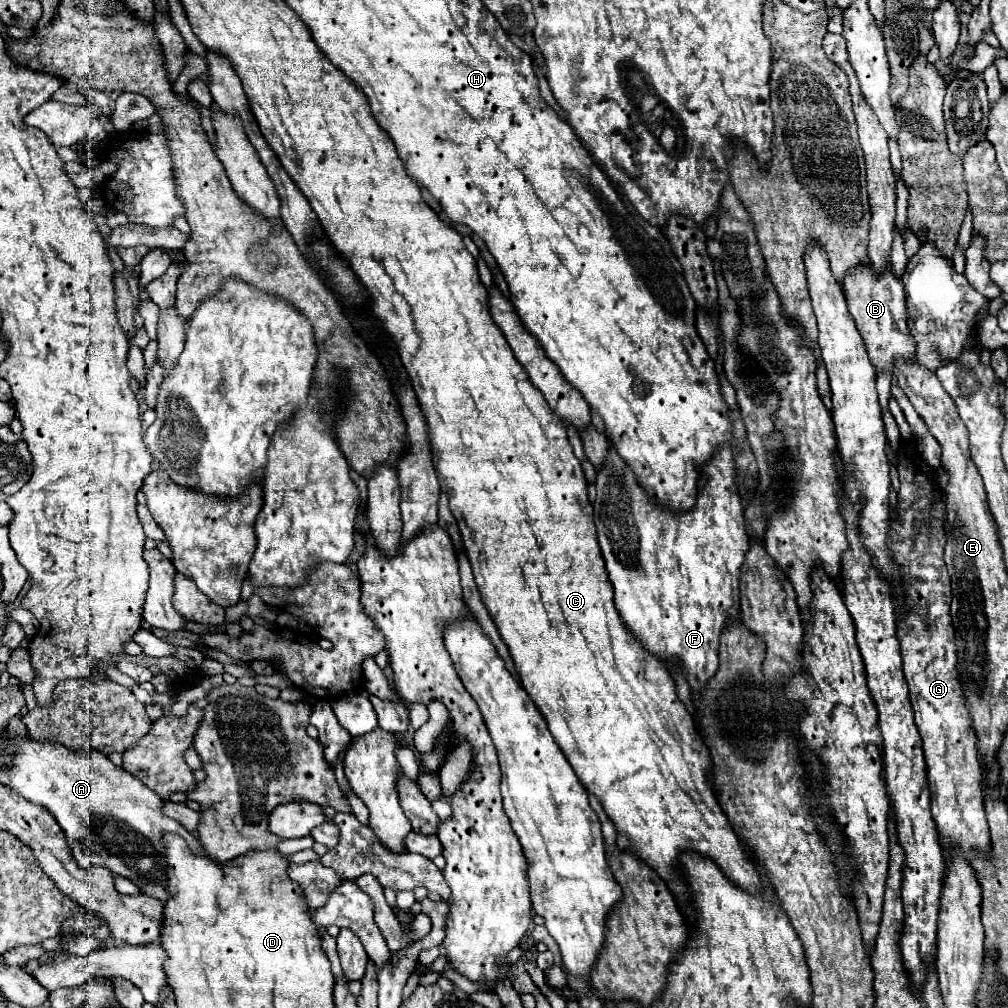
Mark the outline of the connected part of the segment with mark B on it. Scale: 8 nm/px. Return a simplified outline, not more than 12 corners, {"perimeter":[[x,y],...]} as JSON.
{"perimeter":[[891,266],[851,268],[843,292],[869,358],[915,360]]}

